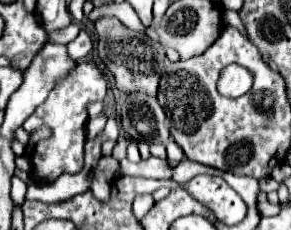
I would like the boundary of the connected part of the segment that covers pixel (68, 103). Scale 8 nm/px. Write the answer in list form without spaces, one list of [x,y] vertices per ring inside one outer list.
[[[78,63],[66,77],[58,79],[54,89],[50,91],[48,99],[36,109],[36,113],[32,117],[26,119],[24,129],[28,133],[38,131],[44,125],[50,125],[52,135],[44,141],[40,141],[34,147],[30,161],[32,161],[32,175],[36,177],[36,181],[54,181],[58,175],[62,173],[78,173],[84,167],[84,147],[86,143],[86,105],[96,101],[96,99],[104,99],[108,91],[108,83],[104,79],[104,75],[100,73],[100,69],[92,63]]]

